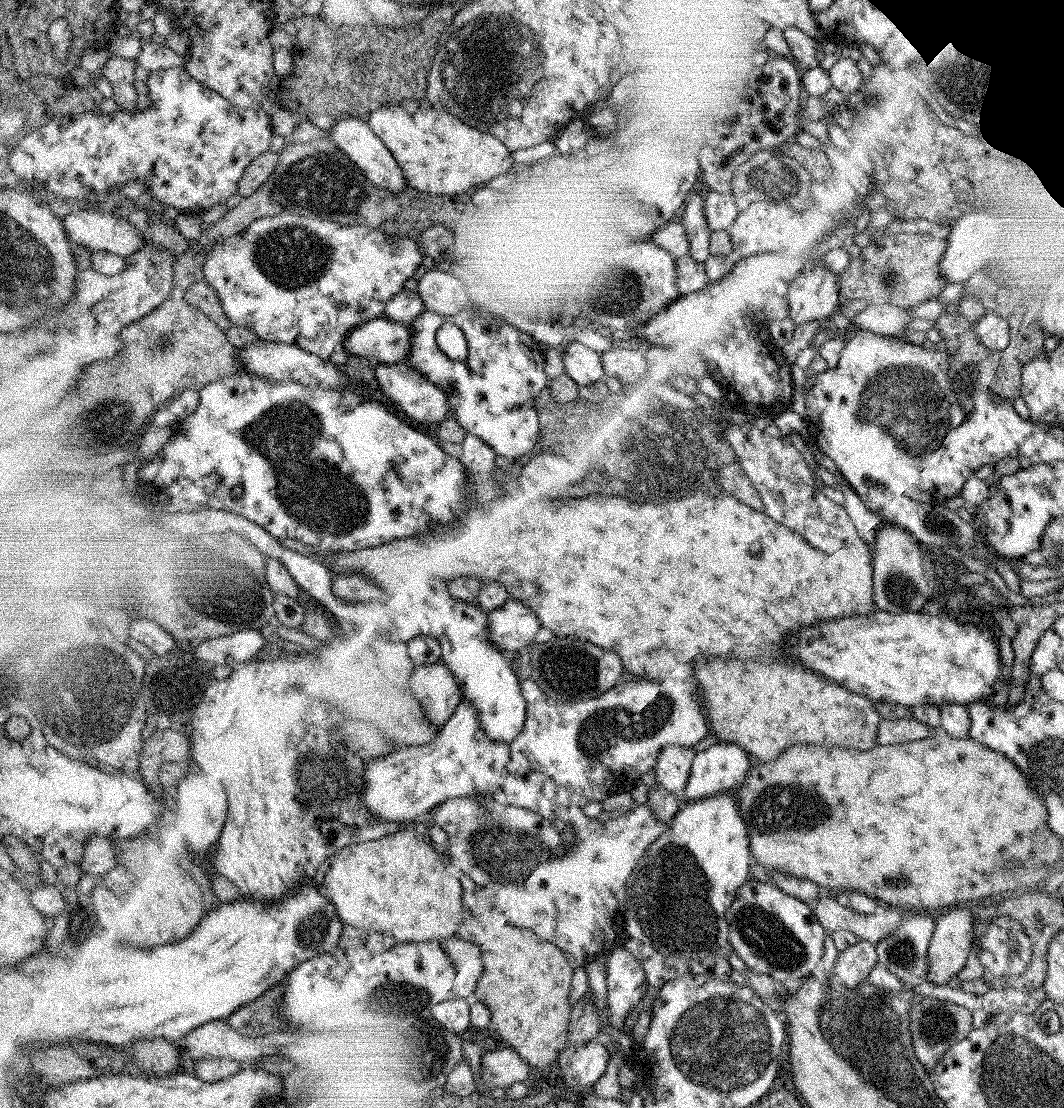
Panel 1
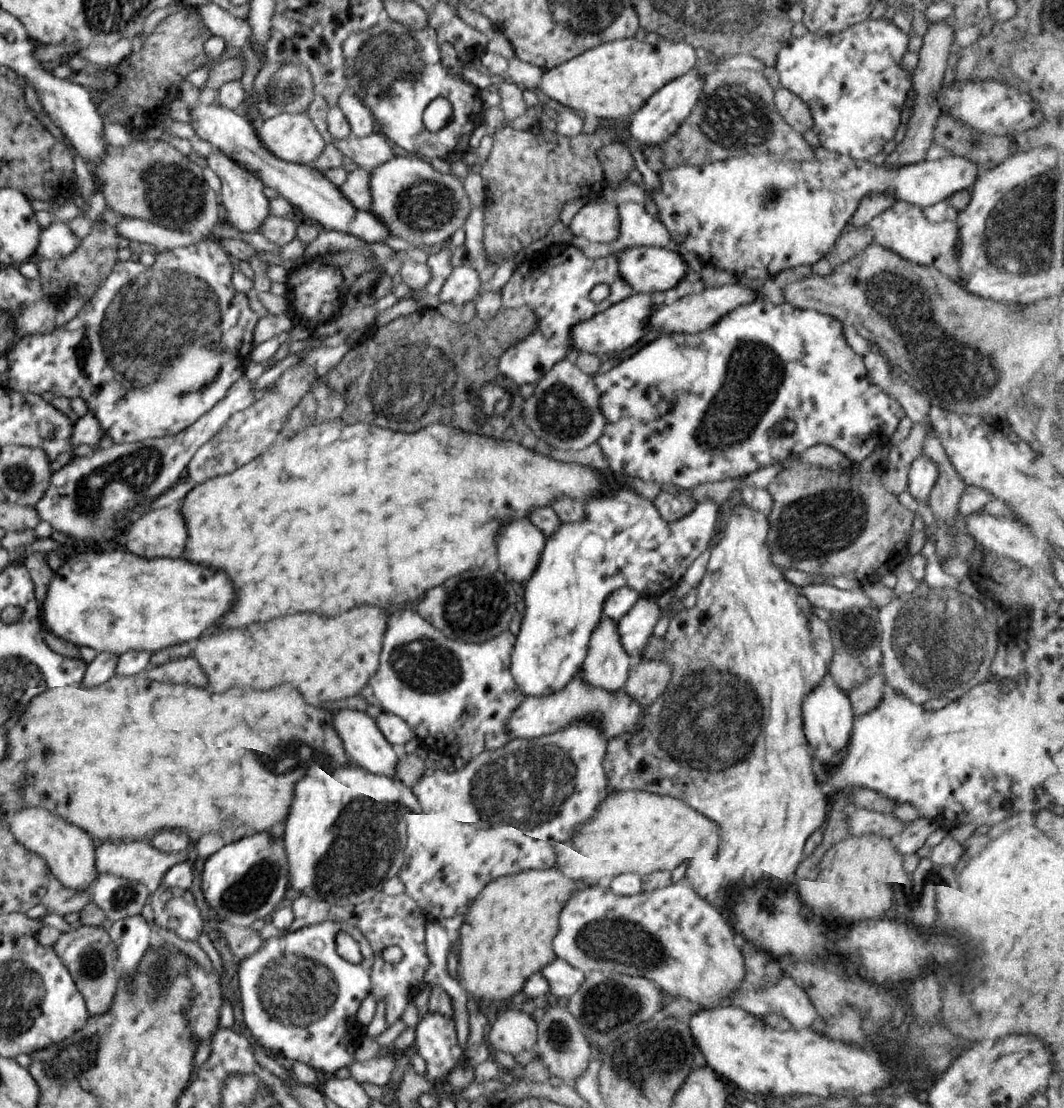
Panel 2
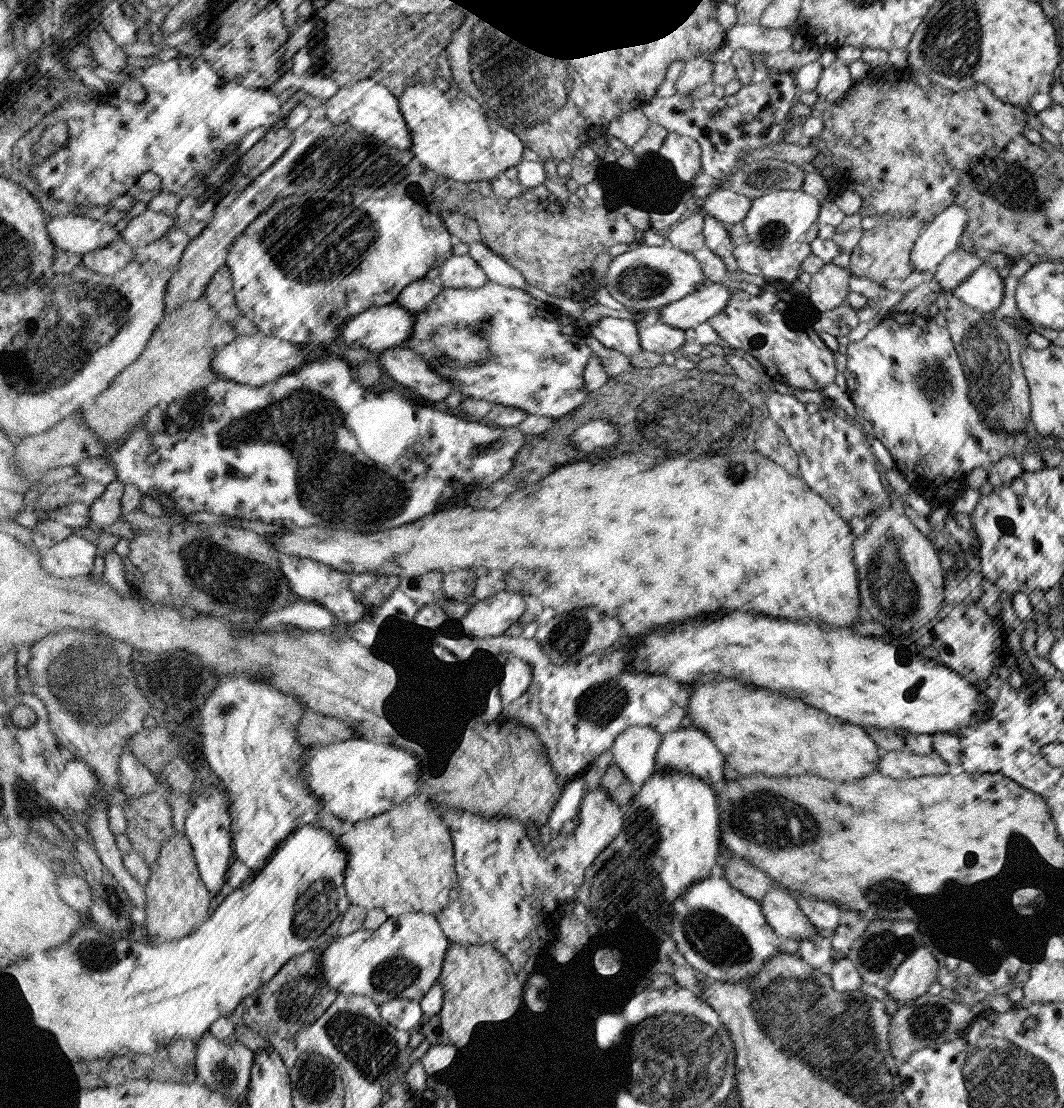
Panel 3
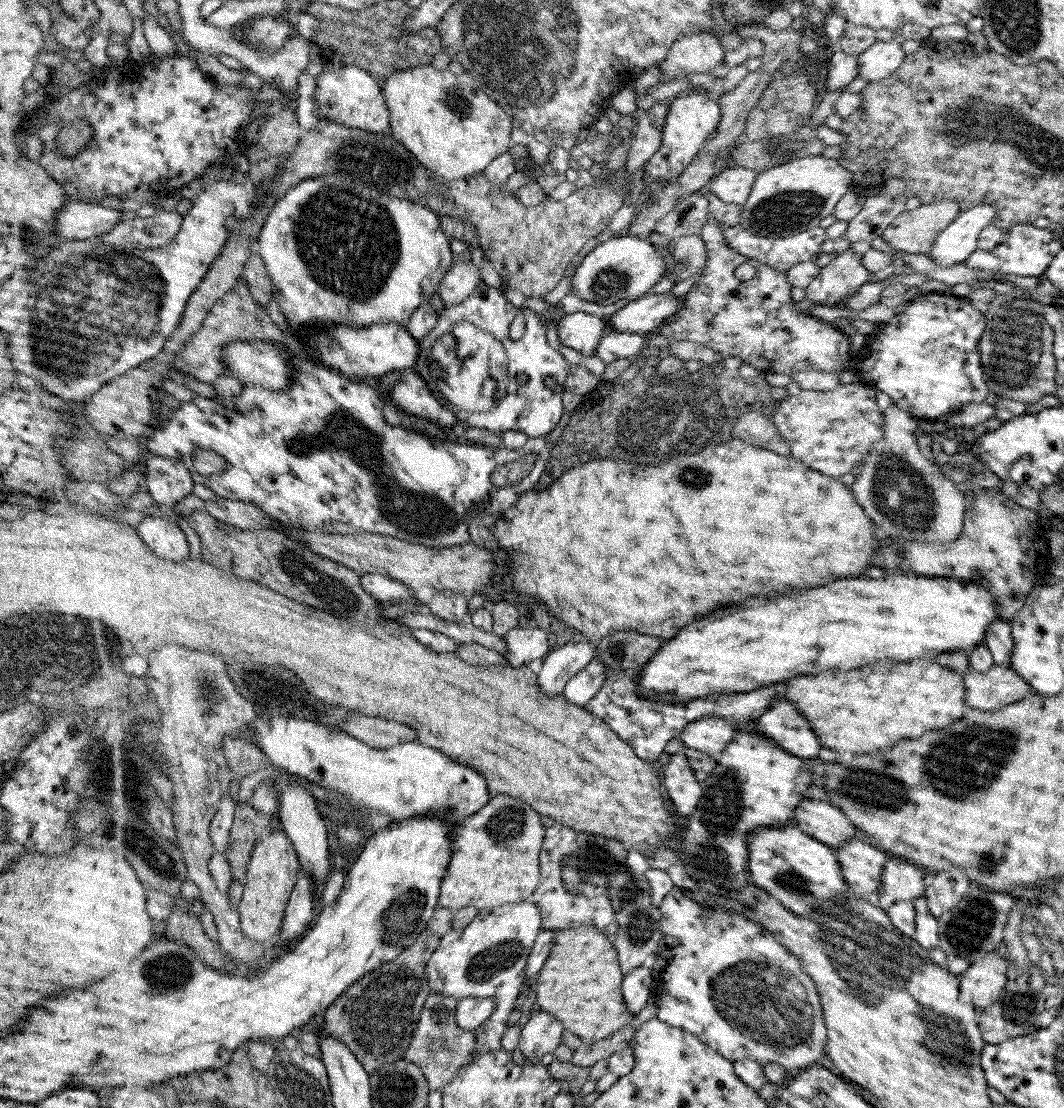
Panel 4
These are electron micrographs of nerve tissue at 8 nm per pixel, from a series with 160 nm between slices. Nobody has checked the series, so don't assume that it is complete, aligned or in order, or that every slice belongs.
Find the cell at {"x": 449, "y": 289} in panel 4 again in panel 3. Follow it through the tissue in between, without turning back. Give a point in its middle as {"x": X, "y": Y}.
{"x": 464, "y": 272}

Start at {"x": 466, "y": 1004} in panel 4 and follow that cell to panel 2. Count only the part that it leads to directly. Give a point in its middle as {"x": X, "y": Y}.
{"x": 561, "y": 980}

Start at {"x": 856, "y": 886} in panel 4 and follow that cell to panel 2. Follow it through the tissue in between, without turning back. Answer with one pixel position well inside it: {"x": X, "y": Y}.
{"x": 135, "y": 860}

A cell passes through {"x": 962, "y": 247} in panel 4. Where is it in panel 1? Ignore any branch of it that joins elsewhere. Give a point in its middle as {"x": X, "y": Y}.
{"x": 974, "y": 238}

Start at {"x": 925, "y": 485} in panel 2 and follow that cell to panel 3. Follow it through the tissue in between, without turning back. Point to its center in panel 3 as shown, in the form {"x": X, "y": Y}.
{"x": 107, "y": 510}

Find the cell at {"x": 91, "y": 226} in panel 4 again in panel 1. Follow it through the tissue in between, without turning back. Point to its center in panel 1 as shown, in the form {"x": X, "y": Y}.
{"x": 91, "y": 229}

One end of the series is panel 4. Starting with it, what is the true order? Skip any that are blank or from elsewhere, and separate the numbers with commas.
4, 3, 1, 2

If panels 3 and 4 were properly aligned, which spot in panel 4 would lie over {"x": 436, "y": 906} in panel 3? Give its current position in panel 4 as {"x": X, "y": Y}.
{"x": 520, "y": 896}

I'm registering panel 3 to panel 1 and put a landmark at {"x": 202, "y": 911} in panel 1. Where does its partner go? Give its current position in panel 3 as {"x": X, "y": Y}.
{"x": 213, "y": 909}

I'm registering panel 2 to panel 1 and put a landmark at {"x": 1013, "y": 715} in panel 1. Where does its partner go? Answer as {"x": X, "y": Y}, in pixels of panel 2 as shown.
{"x": 46, "y": 648}

